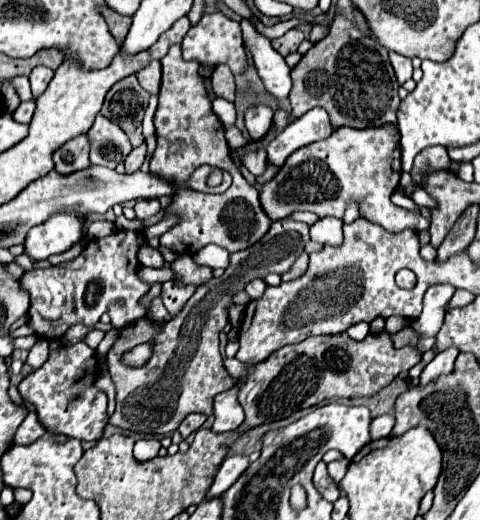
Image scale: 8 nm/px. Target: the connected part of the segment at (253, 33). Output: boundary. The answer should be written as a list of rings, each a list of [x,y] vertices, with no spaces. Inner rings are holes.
[[[256,16],[252,18],[242,18],[242,34],[244,34],[244,44],[250,50],[252,62],[264,82],[264,88],[278,100],[288,98],[292,90],[292,80],[290,80],[290,66],[286,64],[284,56],[272,48],[270,38],[266,38],[262,32],[256,28]]]

